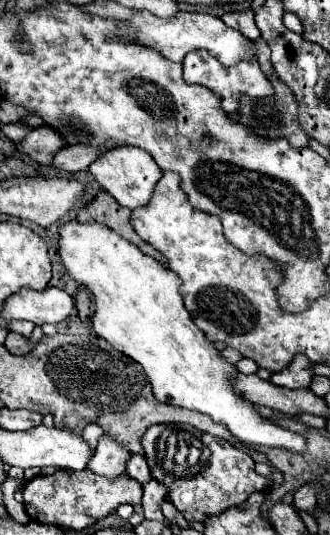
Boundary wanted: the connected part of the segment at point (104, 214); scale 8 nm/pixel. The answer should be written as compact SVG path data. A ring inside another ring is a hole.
M99 192L97 198L93 202L89 202L85 208L79 210L79 222L87 222L87 220L97 220L105 226L109 226L111 230L115 230L117 234L121 234L125 240L129 240L131 244L135 244L141 252L153 256L155 260L159 260L163 266L167 266L167 260L163 258L161 252L157 252L151 244L147 244L145 240L141 240L137 236L137 232L133 230L133 226L129 224L129 208L123 208L115 202L115 198L109 192Z

